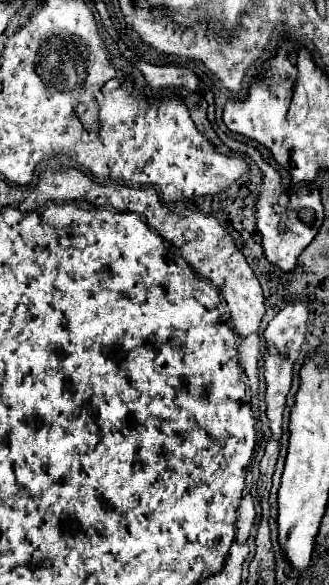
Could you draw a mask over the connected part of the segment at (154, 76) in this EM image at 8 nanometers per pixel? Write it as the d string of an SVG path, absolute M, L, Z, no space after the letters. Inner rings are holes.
M140 61L138 70L145 75L151 89L169 89L169 87L187 87L191 91L197 89L199 79L193 71L181 69L174 65L157 66Z

